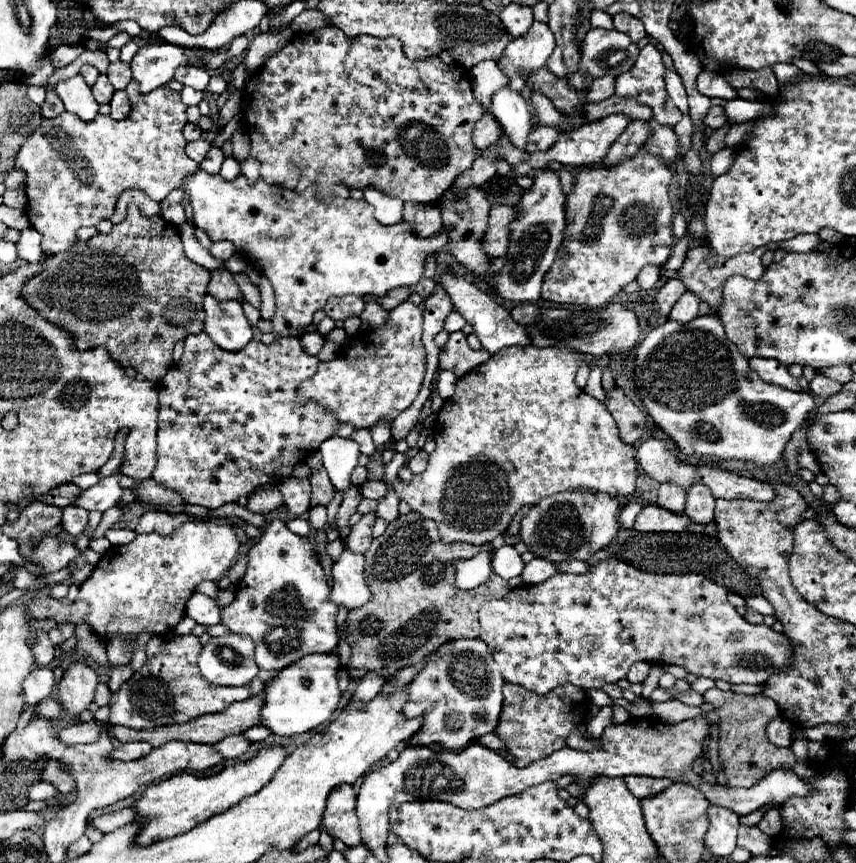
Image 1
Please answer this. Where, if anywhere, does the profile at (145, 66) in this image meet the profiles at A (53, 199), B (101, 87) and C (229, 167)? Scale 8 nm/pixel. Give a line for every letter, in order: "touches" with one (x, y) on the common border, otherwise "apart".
A: touches (150, 90)
B: apart
C: apart

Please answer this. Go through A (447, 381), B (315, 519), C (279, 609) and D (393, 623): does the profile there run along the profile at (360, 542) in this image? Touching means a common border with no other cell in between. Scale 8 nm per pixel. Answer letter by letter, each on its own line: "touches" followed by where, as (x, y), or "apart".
A: apart
B: apart
C: apart
D: touches (369, 547)

